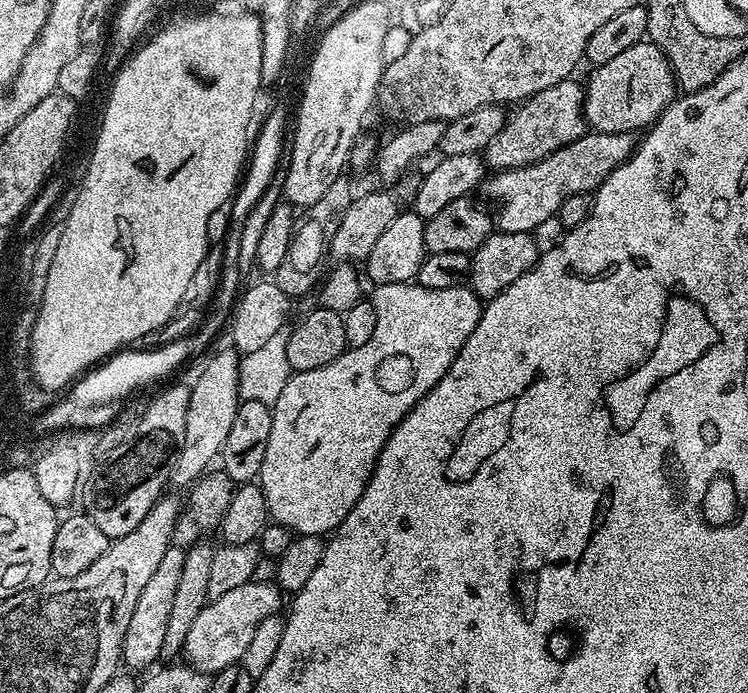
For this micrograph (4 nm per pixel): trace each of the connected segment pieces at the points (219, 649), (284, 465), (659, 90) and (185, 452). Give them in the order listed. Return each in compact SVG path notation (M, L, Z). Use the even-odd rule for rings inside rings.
M251 579L247 584L222 594L222 598L209 599L198 618L194 618L190 634L186 634L183 659L205 674L215 674L226 666L241 663L246 654L246 646L250 646L250 641L254 638L254 630L258 630L258 625L265 618L281 611L280 596L282 597L281 589L275 583L263 584Z
M409 282L406 284L377 284L371 289L370 299L374 310L378 314L378 326L374 329L374 335L366 346L348 348L334 362L326 366L318 366L318 370L306 370L305 372L292 372L289 381L282 389L275 404L271 405L272 421L270 422L270 442L266 442L266 458L262 458L262 470L258 477L260 489L266 494L266 506L268 515L273 521L286 526L294 534L301 536L323 537L325 534L335 532L337 526L344 521L346 514L354 510L354 502L362 498L362 490L366 490L368 480L372 477L374 466L390 438L390 434L406 418L410 411L420 399L432 389L434 385L450 370L454 358L460 353L460 348L470 338L474 326L478 326L478 318L482 311L482 301L479 296L472 293L471 287L461 286L450 290L430 290L423 288L421 284Z
M641 42L622 50L618 58L597 64L584 88L584 119L593 132L606 134L639 133L656 123L656 119L677 99L678 89L670 62L657 44Z
M235 351L220 352L200 372L200 377L190 384L188 409L186 410L186 442L182 446L180 460L172 471L171 487L187 489L196 483L217 463L224 451L224 443L230 434L230 425L241 402L240 362Z

